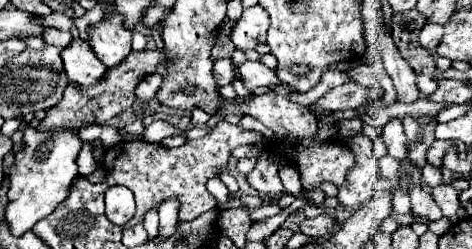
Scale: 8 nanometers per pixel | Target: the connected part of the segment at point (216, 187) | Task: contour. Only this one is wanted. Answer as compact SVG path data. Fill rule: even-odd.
M218 177L208 180L206 188L211 192L211 196L217 200L217 206L225 206L225 204L231 202L231 196L229 196L227 186Z

